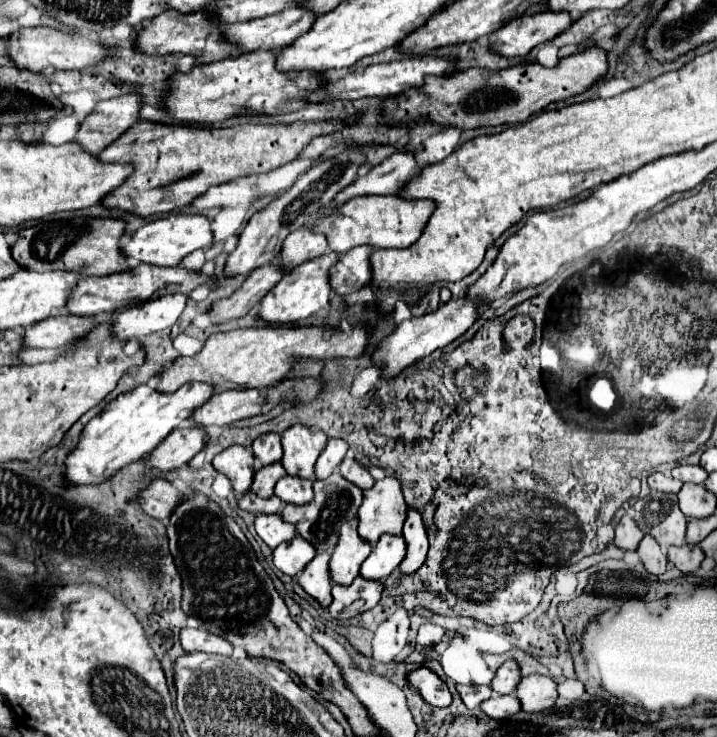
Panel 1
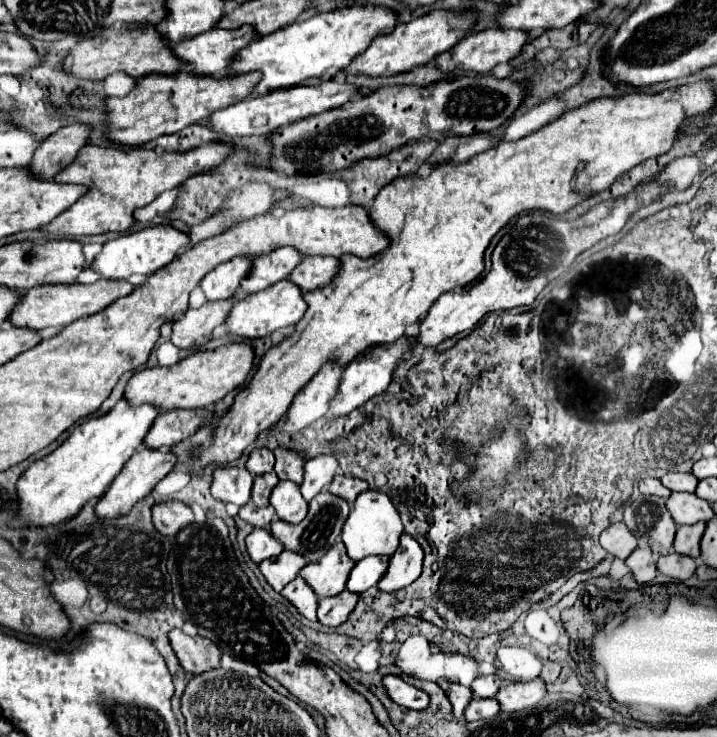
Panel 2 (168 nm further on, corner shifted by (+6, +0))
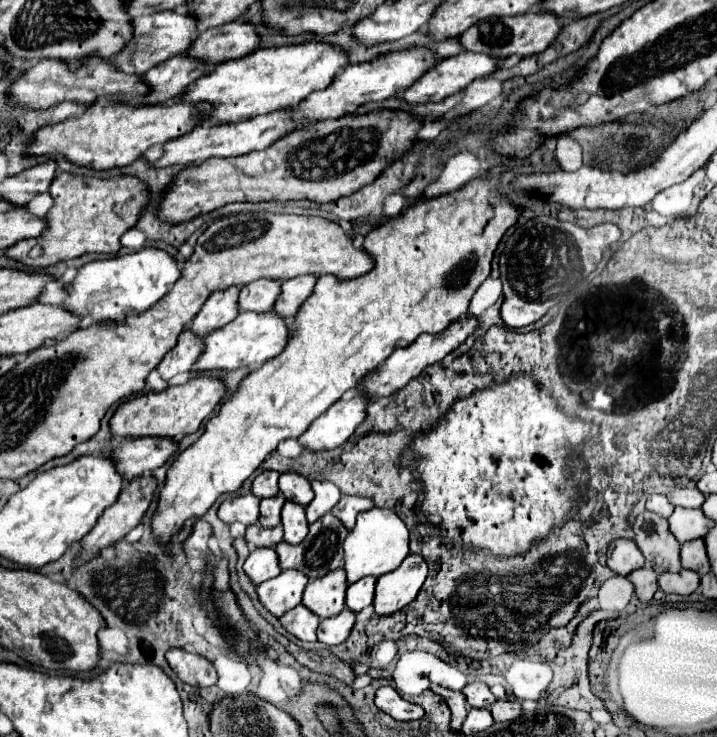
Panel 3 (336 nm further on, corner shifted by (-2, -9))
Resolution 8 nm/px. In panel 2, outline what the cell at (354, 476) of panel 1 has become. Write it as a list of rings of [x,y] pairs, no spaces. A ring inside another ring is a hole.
[[[338,473],[334,477],[334,481],[330,483],[328,491],[332,491],[332,495],[336,497],[342,497],[346,499],[348,503],[354,503],[354,499],[368,489],[368,483],[362,481],[362,479],[356,479],[356,477],[350,477],[350,475],[344,475],[344,473]]]

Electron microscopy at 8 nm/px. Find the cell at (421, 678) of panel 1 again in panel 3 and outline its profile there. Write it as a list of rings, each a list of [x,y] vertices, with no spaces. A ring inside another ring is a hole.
[[[382,686],[376,692],[376,706],[390,714],[394,720],[418,720],[424,716],[424,708],[404,700],[392,686]]]

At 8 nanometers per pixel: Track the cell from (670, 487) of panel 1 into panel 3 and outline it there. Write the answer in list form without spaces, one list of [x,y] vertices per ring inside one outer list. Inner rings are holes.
[[[650,494],[648,500],[646,500],[646,510],[652,510],[652,512],[658,512],[662,516],[670,516],[674,506],[668,504],[668,498],[664,494]]]

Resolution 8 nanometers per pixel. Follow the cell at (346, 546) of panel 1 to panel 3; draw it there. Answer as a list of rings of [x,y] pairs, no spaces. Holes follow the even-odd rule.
[[[336,568],[328,572],[328,576],[316,578],[306,586],[302,604],[320,618],[336,616],[346,608],[346,588],[348,580],[344,568]]]

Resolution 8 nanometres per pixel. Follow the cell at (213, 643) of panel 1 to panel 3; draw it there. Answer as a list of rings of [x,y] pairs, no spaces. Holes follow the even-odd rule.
[[[172,648],[166,654],[166,660],[170,668],[178,674],[178,678],[190,686],[212,686],[218,680],[214,664],[196,652],[186,652],[184,648]]]

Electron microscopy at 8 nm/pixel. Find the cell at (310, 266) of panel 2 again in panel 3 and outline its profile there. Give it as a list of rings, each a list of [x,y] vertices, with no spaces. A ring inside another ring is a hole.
[[[296,276],[282,282],[282,294],[278,296],[274,308],[282,318],[294,318],[300,306],[312,296],[318,276]]]

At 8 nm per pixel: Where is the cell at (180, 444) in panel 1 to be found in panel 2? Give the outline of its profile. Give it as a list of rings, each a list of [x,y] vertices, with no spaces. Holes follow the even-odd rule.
[[[140,447],[140,451],[136,451],[136,455],[132,455],[132,459],[128,459],[128,463],[122,467],[120,475],[112,481],[112,487],[108,487],[108,491],[100,497],[98,505],[96,505],[96,517],[98,519],[118,519],[130,513],[132,505],[136,505],[140,499],[144,499],[158,481],[162,481],[174,467],[176,457],[170,451],[152,451],[146,447]]]

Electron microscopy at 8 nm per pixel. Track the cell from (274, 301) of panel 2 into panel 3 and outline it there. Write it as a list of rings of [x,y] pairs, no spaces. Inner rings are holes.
[[[276,310],[270,312],[240,312],[236,320],[224,328],[216,328],[206,336],[206,350],[198,358],[198,370],[236,370],[242,366],[260,366],[266,360],[278,356],[290,340],[290,322],[282,316],[276,316]]]

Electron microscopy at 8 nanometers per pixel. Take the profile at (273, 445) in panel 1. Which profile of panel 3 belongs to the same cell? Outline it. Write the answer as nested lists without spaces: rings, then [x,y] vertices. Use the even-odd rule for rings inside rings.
[[[264,470],[264,472],[260,472],[254,478],[254,482],[252,482],[252,492],[258,498],[276,496],[278,494],[278,476],[280,476],[280,472],[276,472],[276,470]]]

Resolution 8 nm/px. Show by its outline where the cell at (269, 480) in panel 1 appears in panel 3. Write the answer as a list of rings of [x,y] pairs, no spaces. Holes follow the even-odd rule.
[[[276,494],[268,500],[260,500],[260,524],[264,528],[270,528],[270,526],[278,526],[280,524],[280,510],[284,506],[284,496]]]

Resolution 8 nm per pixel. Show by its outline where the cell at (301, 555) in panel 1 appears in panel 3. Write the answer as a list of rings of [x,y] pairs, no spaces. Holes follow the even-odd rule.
[[[282,570],[276,578],[258,584],[258,598],[274,616],[280,618],[286,610],[300,604],[306,584],[308,576],[304,576],[304,572]]]

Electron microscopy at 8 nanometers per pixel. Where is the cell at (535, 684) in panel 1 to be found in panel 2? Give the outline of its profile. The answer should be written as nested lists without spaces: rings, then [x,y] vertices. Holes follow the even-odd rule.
[[[542,679],[530,683],[508,683],[498,689],[496,699],[500,703],[500,711],[516,713],[536,705],[546,695],[546,685]]]

